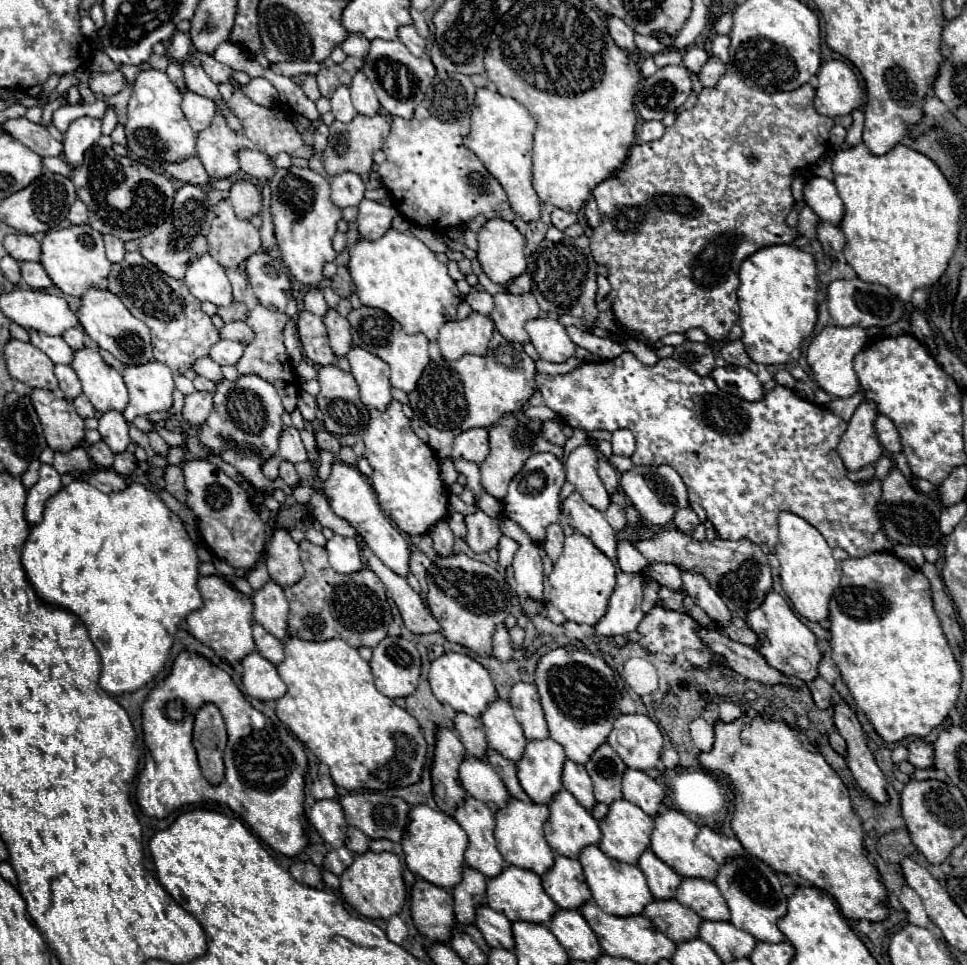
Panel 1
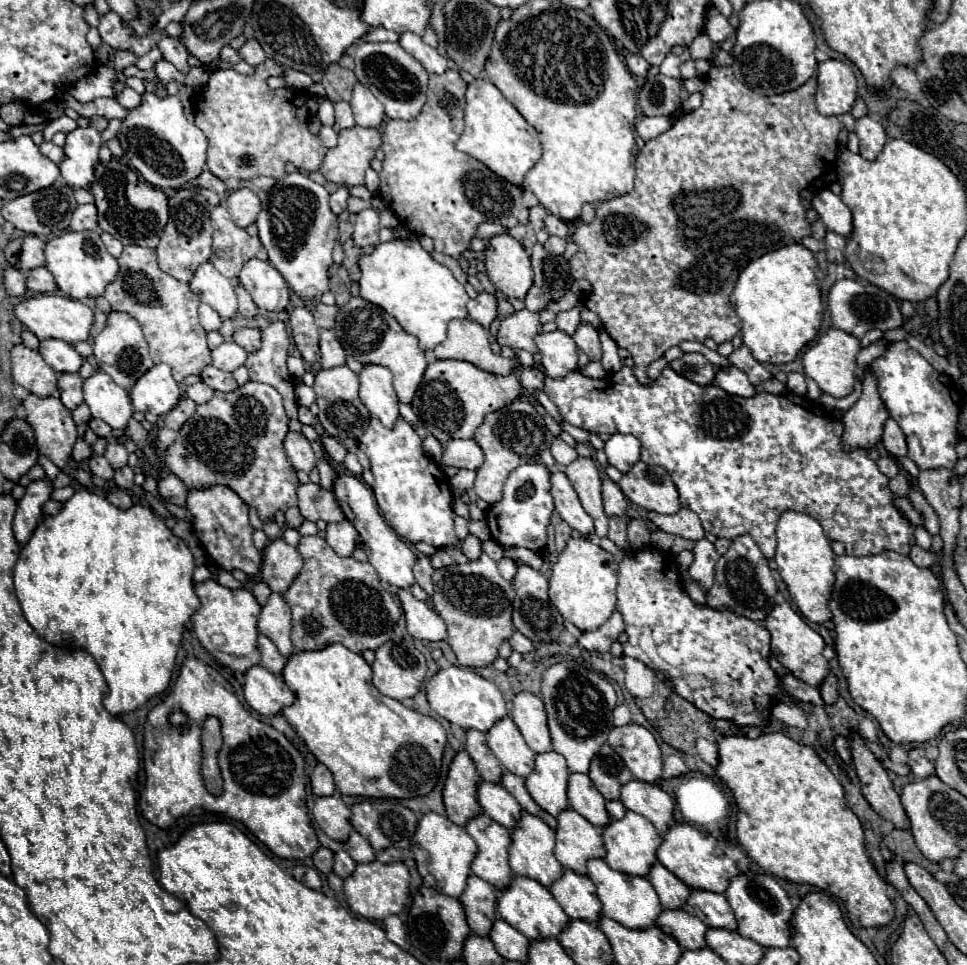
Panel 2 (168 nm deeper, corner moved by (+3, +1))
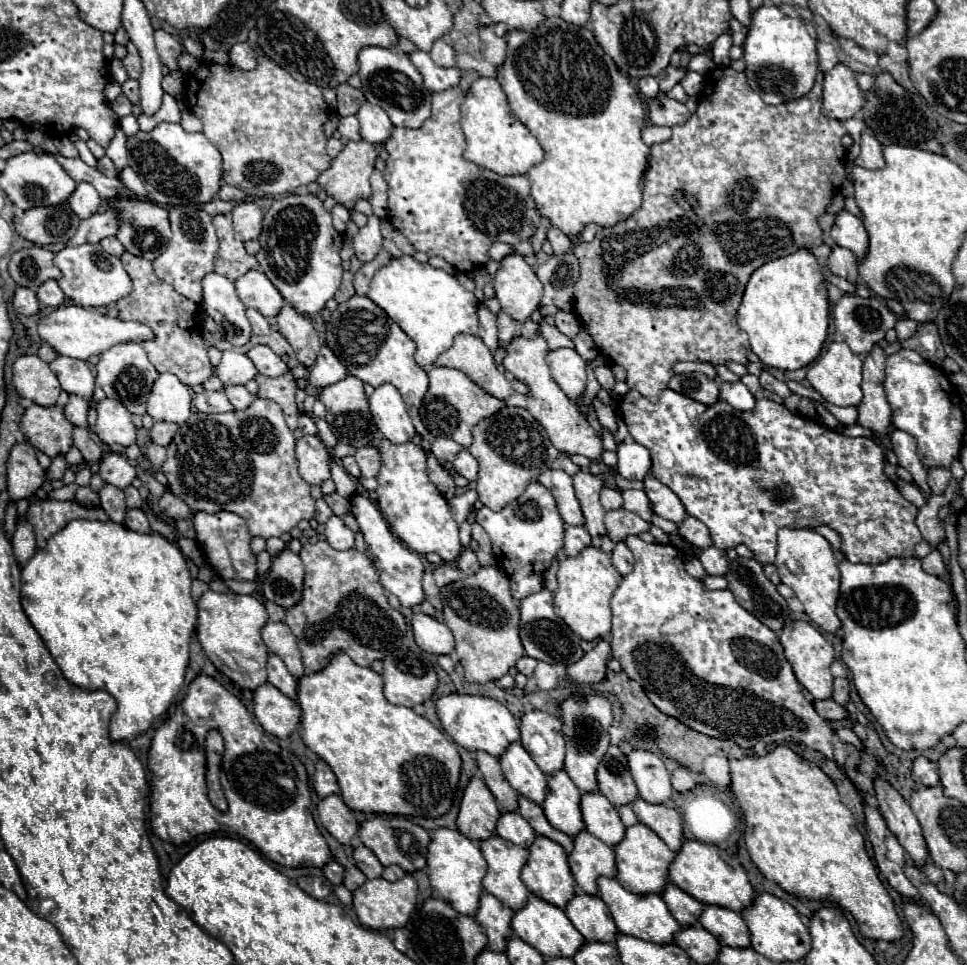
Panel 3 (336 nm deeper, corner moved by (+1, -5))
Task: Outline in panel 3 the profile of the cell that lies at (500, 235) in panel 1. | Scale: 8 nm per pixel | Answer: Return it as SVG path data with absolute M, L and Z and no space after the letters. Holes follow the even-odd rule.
M510 254L502 260L494 276L494 288L502 310L520 324L540 306L542 282L520 254Z

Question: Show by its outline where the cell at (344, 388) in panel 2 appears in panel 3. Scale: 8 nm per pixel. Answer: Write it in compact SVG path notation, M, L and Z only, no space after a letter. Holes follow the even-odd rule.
M346 376L344 380L326 386L320 392L320 400L326 406L326 422L332 430L332 434L338 438L338 442L350 444L354 448L364 448L368 444L372 444L372 440L378 436L378 428L372 422L372 414L368 408L368 400L364 394L364 384L358 378Z

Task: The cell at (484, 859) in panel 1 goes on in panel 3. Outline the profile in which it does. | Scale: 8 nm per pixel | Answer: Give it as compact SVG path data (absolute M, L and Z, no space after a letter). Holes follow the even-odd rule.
M492 836L480 842L480 850L488 862L488 874L482 880L486 892L494 894L512 910L520 910L528 902L528 888L520 880L520 870L528 862L528 850Z

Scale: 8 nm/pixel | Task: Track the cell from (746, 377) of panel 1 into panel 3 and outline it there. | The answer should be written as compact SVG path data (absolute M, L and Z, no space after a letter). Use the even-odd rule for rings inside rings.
M724 382L720 388L720 400L728 402L736 410L752 410L754 408L754 396L742 382L736 382L736 384Z

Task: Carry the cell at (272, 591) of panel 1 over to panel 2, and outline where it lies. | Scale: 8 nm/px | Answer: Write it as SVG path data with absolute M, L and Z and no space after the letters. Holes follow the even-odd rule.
M272 592L258 616L258 630L264 636L268 636L278 646L280 654L286 658L294 652L294 646L290 642L290 628L292 628L290 606L286 604L282 594Z

